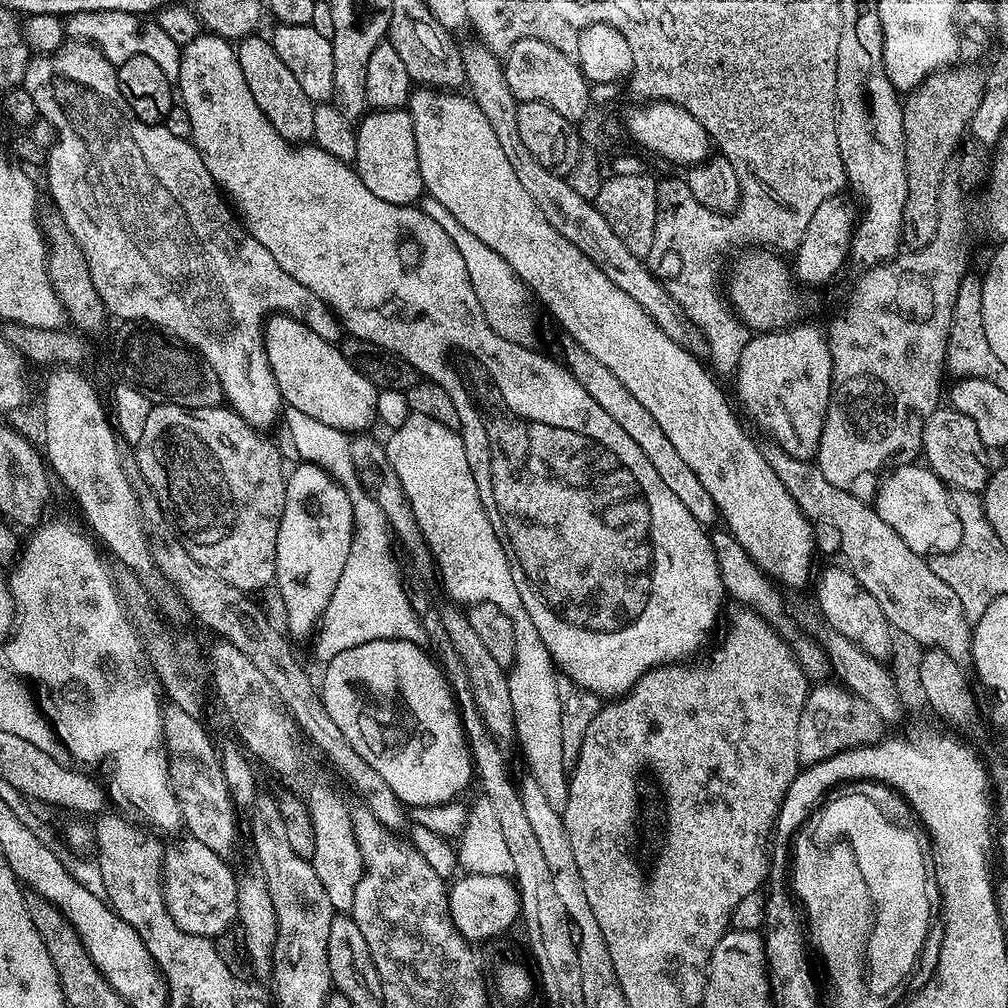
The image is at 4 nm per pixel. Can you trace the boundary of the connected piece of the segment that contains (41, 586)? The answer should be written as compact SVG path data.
M45 519L43 522L35 525L33 532L36 533L34 533L33 536L29 538L29 540L25 539L23 541L22 547L19 549L18 555L14 563L11 565L10 571L12 571L12 573L7 573L6 576L8 582L8 589L10 590L10 594L12 595L12 603L14 605L14 627L6 643L3 645L3 648L5 647L4 656L6 659L8 659L8 661L6 661L7 667L11 669L11 671L15 673L15 675L19 677L21 681L27 682L34 689L34 700L36 696L37 702L40 703L41 710L44 711L45 718L48 719L50 723L52 723L52 728L54 731L56 731L57 738L60 739L62 743L64 743L65 750L68 751L69 754L77 760L77 762L75 761L77 765L88 766L84 764L108 763L108 786L106 784L106 796L107 799L111 801L111 803L113 800L113 802L121 808L117 808L121 813L127 814L129 817L132 818L135 818L134 816L137 816L137 818L141 820L139 821L141 825L147 826L146 824L149 824L150 827L157 828L157 830L160 832L176 832L179 829L181 831L182 815L180 812L180 802L179 799L176 797L175 789L172 788L172 775L168 770L168 763L170 761L170 751L169 746L165 741L164 708L162 707L162 703L160 704L160 700L162 701L162 689L159 680L156 679L156 671L152 668L151 662L148 661L148 655L146 655L146 653L144 652L142 642L138 638L138 634L134 630L134 626L131 622L129 622L128 615L124 612L124 604L120 600L120 594L116 589L116 581L114 579L113 569L110 567L110 564L108 568L107 562L104 561L102 557L100 557L101 549L98 547L97 541L93 539L93 537L89 535L87 531L84 531L85 533L79 532L79 530L76 529L74 525L67 524L67 522L64 520L47 520L48 519Z

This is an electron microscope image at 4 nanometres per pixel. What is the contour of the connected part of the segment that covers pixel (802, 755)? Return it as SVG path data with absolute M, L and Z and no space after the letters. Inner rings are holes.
M839 682L831 683L820 684L817 688L815 685L802 706L802 718L798 718L798 758L801 765L817 764L847 748L860 748L863 744L875 743L885 735L886 722L880 717L878 710L870 706L870 702L858 698L858 694L854 694Z

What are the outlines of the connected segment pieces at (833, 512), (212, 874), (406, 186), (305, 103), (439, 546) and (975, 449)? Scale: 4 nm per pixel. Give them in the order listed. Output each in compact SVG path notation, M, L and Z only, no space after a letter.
M774 454L768 456L774 474L782 478L782 486L790 490L790 498L798 502L800 509L809 520L830 522L838 526L842 533L843 563L848 571L874 594L882 614L886 614L888 623L903 629L916 638L923 646L935 646L945 649L955 660L969 659L972 650L973 625L969 623L962 610L962 602L946 582L930 570L928 560L914 554L886 522L876 513L875 507L867 500L854 498L846 490L838 490L834 482L826 482L826 474L812 460L799 460L796 456Z
M191 838L165 851L164 897L179 928L195 936L217 938L237 923L238 876L228 864L231 863L225 857Z
M378 108L369 111L356 124L356 141L358 150L354 167L362 178L366 190L371 190L382 202L415 205L425 195L422 182L422 170L418 166L418 142L414 142L414 122L411 114L404 108Z
M253 34L245 37L235 45L238 66L242 66L242 74L246 77L246 86L250 86L250 94L254 94L254 102L258 102L258 110L266 114L270 126L276 133L293 146L304 146L312 140L314 134L314 110L316 104L306 98L306 90L298 86L293 72L287 68L286 62L278 58L271 39Z
M412 412L400 429L393 431L386 440L390 466L398 473L398 482L402 482L402 490L406 490L406 498L414 510L414 518L428 543L432 554L435 571L440 571L440 580L448 591L448 596L460 606L471 606L482 602L494 602L498 610L505 612L512 619L516 635L516 663L514 674L509 675L510 702L514 706L516 719L515 737L522 744L528 764L532 770L534 782L546 793L550 806L561 814L566 810L568 797L568 778L566 765L562 756L561 715L562 706L558 696L558 669L550 650L546 650L546 642L542 642L542 634L534 622L530 622L530 614L526 606L522 606L522 594L518 594L518 586L514 582L512 567L508 561L508 552L502 546L486 510L482 506L482 498L478 494L478 486L474 482L474 474L470 470L470 462L466 462L464 437L455 428L442 426L442 422L434 422L434 418L426 418L426 414Z
M950 406L936 408L934 414L930 414L930 418L924 424L920 446L927 467L931 468L932 473L944 481L949 489L983 493L990 475L990 467L988 468L990 452L984 447L982 438L978 438L978 426L974 426L974 422L966 418L966 414Z

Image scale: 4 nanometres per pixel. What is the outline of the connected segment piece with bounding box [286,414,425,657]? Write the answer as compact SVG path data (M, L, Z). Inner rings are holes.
M304 414L304 420L296 416L292 424L296 424L296 432L286 432L287 439L296 436L296 440L290 444L291 451L295 453L299 448L308 448L308 452L316 452L320 448L320 456L316 456L313 463L321 468L328 469L340 484L348 492L350 506L354 514L352 523L352 541L350 542L350 554L346 557L346 567L342 569L342 575L338 577L338 586L334 586L334 594L330 594L330 602L326 606L323 616L318 621L318 633L329 657L342 654L342 650L350 650L350 646L362 646L362 642L374 642L375 640L415 640L425 639L424 628L420 618L412 608L412 600L409 589L404 589L404 580L400 577L400 566L396 562L396 556L392 553L394 536L390 531L386 514L382 514L382 506L370 498L370 494L360 485L358 474L354 470L354 462L350 462L350 436L342 430L334 430L334 426L326 426L326 422L320 422L320 432L316 432L318 418L310 418L310 414Z

